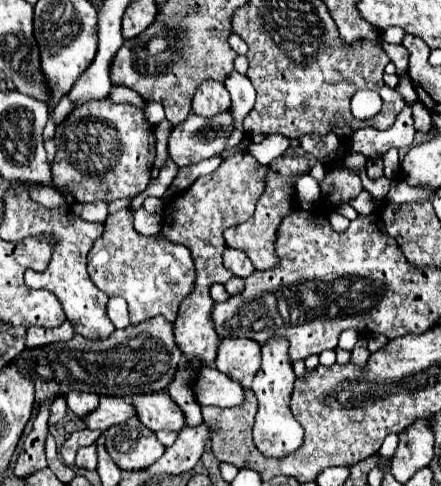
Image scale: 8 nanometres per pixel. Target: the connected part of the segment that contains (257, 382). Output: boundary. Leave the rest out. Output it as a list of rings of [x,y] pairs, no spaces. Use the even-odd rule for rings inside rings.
[[[271,337],[261,345],[261,369],[257,371],[251,389],[259,399],[259,411],[253,425],[253,443],[265,457],[287,457],[303,445],[303,427],[295,421],[289,409],[295,373],[289,361],[289,341],[283,337]]]

